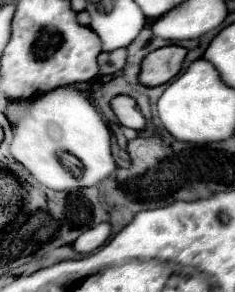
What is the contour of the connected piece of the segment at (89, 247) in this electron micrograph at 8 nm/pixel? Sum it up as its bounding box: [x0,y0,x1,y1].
[74,223,110,253]

